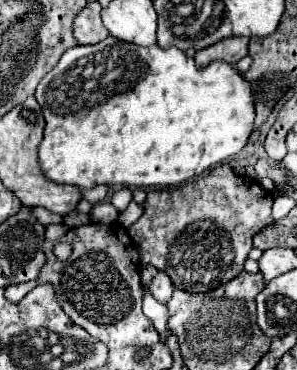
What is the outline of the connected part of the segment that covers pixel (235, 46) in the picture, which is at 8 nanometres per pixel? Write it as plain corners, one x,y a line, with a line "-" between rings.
229,37
229,41
219,41
217,45
211,45
209,49
197,51
195,63
201,69
207,67
213,61
225,61
229,65
235,65
245,55
247,55
247,41
245,41
245,37

